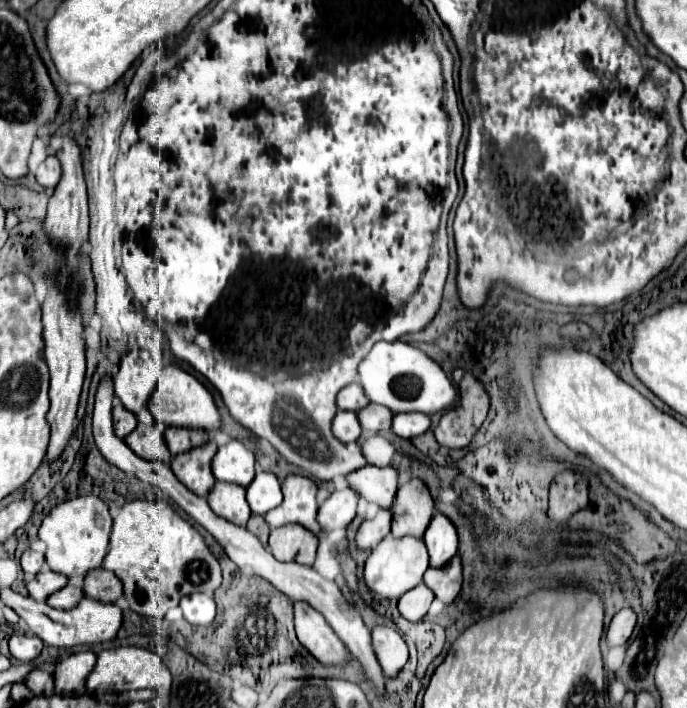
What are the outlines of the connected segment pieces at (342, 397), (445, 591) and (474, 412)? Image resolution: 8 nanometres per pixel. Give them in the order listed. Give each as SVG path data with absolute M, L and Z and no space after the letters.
M352 383L348 387L344 387L338 397L336 397L336 405L342 411L360 411L362 407L368 405L368 399L362 391L362 387L358 383Z
M452 557L452 561L448 561L440 569L428 569L424 573L424 583L426 583L428 589L432 589L432 593L440 601L450 605L456 599L456 595L460 593L460 587L462 587L460 557Z
M454 369L452 379L460 391L460 403L442 415L438 427L434 429L436 439L474 437L488 413L488 395L474 375L464 369Z

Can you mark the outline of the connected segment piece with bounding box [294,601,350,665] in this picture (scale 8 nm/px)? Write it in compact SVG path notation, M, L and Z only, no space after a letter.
M304 601L294 603L298 641L324 665L344 665L350 661L340 637L334 635L326 619Z

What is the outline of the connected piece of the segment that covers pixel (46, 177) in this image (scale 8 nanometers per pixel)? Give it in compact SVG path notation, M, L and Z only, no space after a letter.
M48 155L46 161L42 161L36 169L36 181L42 185L42 187L56 187L58 181L60 181L60 175L62 175L62 169L60 169L60 161L54 157L54 155Z

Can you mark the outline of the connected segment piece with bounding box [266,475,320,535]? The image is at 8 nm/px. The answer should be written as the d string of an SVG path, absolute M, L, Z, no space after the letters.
M288 475L282 483L284 501L266 515L266 523L300 523L312 533L320 533L316 523L316 483L302 475Z

